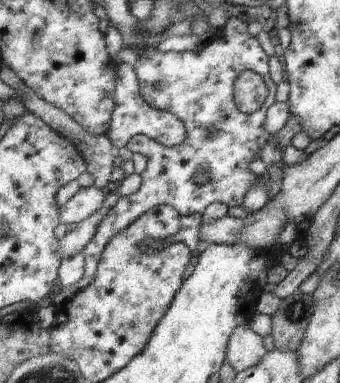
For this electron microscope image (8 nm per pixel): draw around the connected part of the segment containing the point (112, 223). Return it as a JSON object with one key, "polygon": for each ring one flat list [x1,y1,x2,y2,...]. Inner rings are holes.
{"polygon":[[231,17,225,25,224,35,219,38,212,38,209,43,200,51,186,52,161,52,157,50,151,55,143,55,135,62,134,69,138,75,140,83,140,92,143,99,147,101,151,107,155,109,163,109,166,112,173,113,175,117,179,117,185,124,187,129,187,139,177,145,177,147,166,147,159,145,148,137,135,137,129,141,126,147,135,153,141,153,147,157,147,167,141,173,142,186,137,193,127,197,119,197,118,202,108,211,107,217,101,221,97,235,93,241,87,245,82,251,83,257,86,259,86,274,79,283,75,283,69,289,59,288,53,297,53,305,56,308,63,307,67,301,71,301,79,291,83,291,89,287,99,271,99,264,103,257,103,252,107,249,109,242,119,233,123,233,131,223,135,223,139,217,145,215,151,209,155,209,159,205,169,205,175,207,181,215,181,231,177,235,177,242,183,242,191,251,199,250,200,232,202,227,203,215,206,209,214,203,224,203,229,207,241,207,245,193,251,189,259,181,259,177,255,173,249,171,249,179,247,177,233,177,235,169,241,169,243,175,247,175,247,165,255,158,259,157,261,149,265,147,265,143,269,141,269,135,265,131,265,119,267,119,268,109,277,102,276,95,278,85,271,80,269,73,269,55,263,51,261,43,256,36,252,36,247,32,247,25,237,18],[254,70,262,75,266,80,269,90,269,97,265,100,265,105,252,114,242,112,235,101,235,83,237,79,245,73,245,71],[199,171,207,171,209,173,209,181,205,185,195,183,195,175]]}

